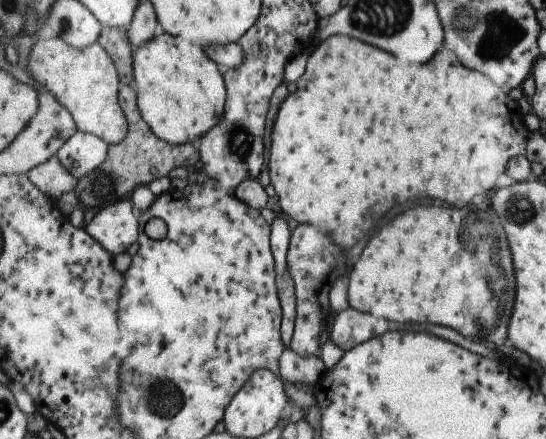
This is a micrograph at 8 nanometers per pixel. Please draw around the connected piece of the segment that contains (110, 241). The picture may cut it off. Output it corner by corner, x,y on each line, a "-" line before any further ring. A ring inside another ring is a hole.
131,198
103,208
85,229
113,256
139,243
139,213

